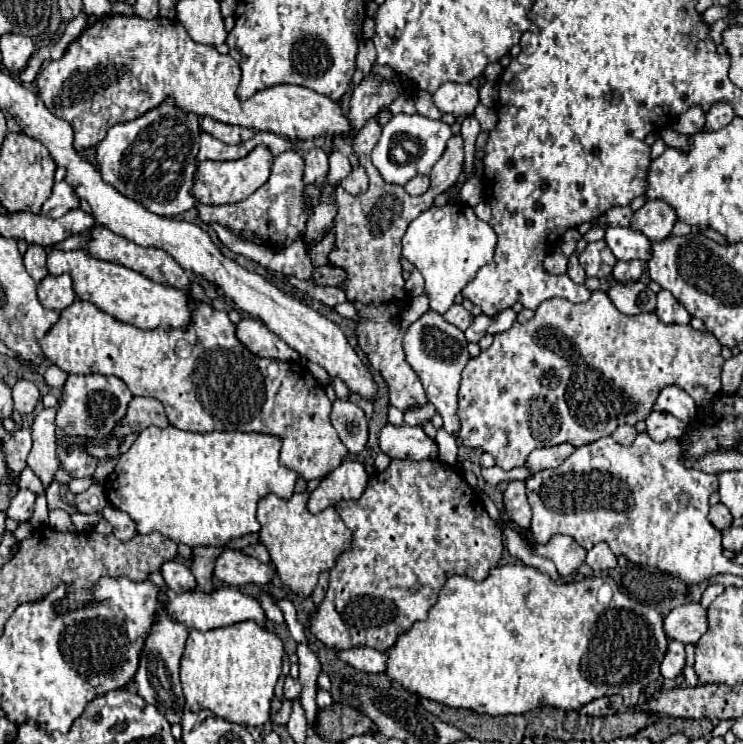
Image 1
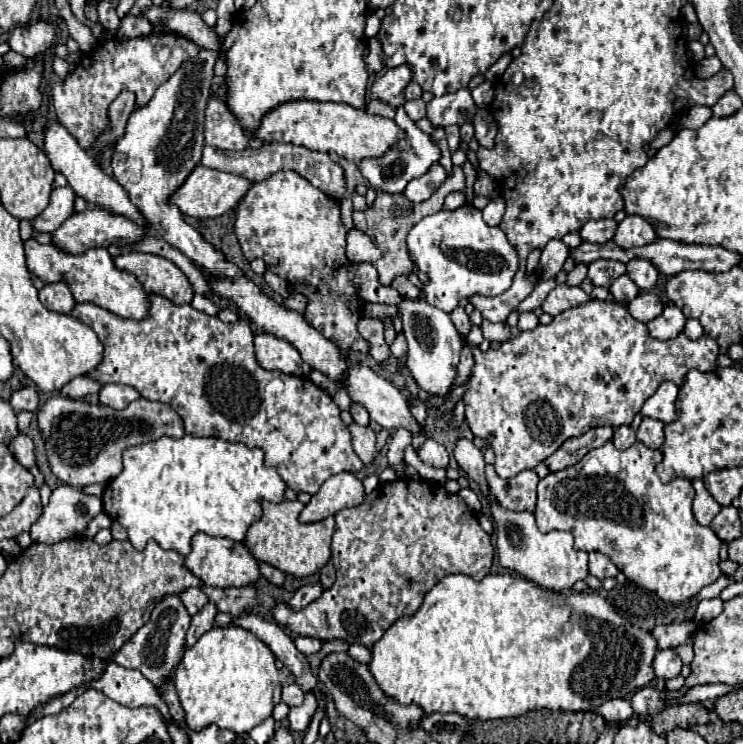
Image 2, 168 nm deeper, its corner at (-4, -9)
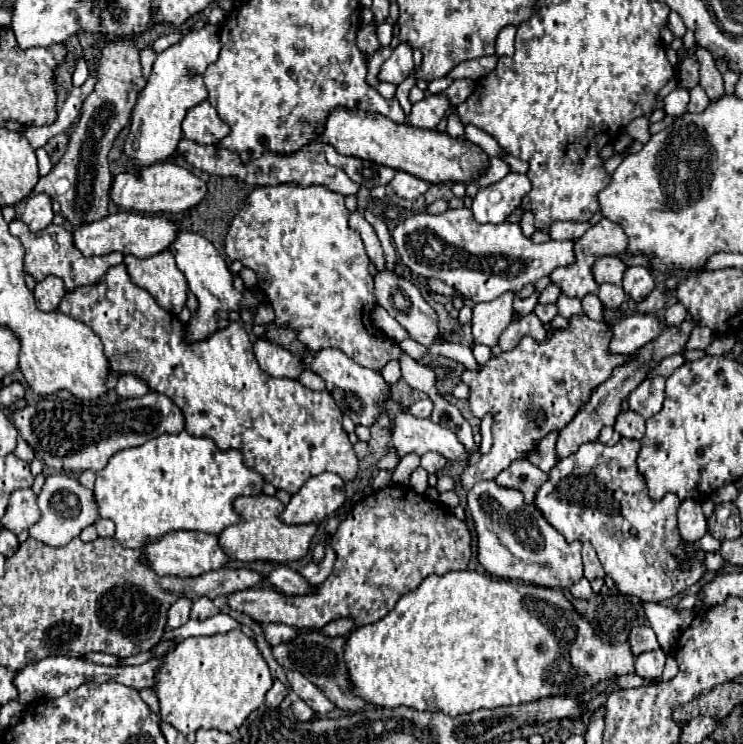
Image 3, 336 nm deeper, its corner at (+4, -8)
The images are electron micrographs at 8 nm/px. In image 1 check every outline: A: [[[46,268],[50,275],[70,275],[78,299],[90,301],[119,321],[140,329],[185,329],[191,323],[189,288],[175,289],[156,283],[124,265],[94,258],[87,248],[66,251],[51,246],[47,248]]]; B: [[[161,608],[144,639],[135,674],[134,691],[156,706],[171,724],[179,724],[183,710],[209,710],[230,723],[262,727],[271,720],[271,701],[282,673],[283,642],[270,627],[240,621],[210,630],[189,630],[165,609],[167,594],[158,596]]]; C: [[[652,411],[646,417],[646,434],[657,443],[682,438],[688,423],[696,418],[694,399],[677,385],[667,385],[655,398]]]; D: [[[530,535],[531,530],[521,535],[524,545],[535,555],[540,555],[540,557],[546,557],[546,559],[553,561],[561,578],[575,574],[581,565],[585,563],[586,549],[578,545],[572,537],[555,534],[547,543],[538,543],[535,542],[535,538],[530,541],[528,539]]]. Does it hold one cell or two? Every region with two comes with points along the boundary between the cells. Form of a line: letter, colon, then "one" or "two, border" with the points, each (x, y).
A: one
B: two, border (189, 630), (178, 666), (178, 676), (186, 708)
C: two, border (653, 410), (668, 412), (687, 423)
D: one

